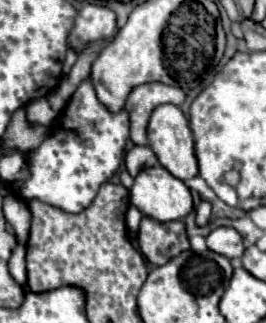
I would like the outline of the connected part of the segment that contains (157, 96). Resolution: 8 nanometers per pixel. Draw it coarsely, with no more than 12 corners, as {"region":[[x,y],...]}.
{"region":[[162,82],[136,86],[126,100],[130,140],[148,144],[152,110],[168,102],[180,106],[180,88]]}

